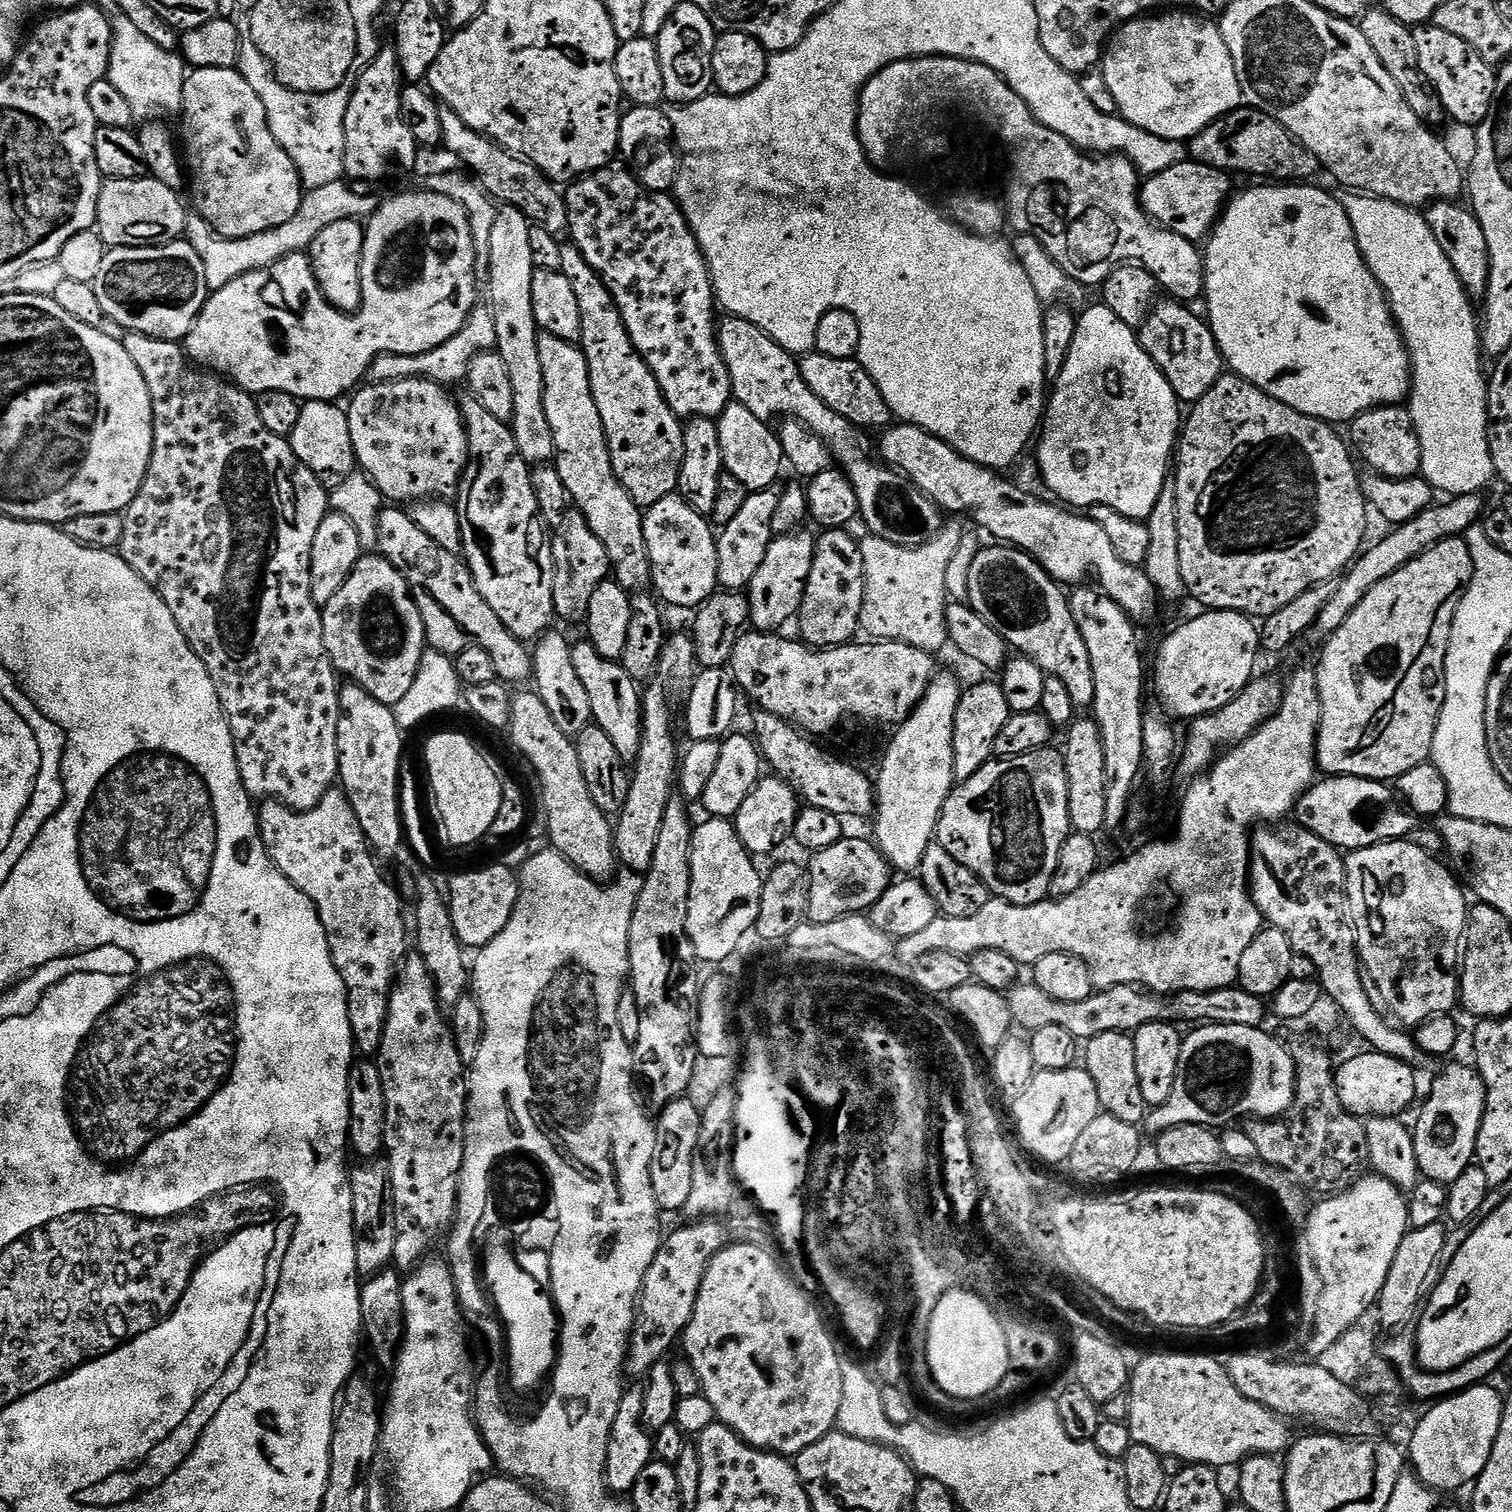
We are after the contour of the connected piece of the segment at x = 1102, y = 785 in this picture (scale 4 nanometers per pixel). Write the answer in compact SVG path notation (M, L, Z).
M1073 719L1066 729L1062 755L1068 779L1068 822L1072 832L1096 836L1105 831L1106 822L1106 750L1102 750L1102 734L1095 719Z

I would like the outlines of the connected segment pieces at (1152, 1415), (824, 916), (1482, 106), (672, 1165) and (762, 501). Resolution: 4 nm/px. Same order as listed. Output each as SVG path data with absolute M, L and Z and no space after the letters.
M1148 1356L1137 1368L1135 1365L1131 1369L1130 1383L1126 1391L1130 1398L1130 1414L1126 1423L1132 1435L1132 1443L1150 1446L1150 1450L1154 1450L1162 1457L1173 1455L1186 1460L1188 1464L1209 1464L1211 1468L1225 1470L1224 1468L1230 1467L1231 1464L1233 1466L1239 1465L1241 1462L1247 1460L1249 1456L1276 1456L1283 1453L1289 1447L1289 1425L1286 1423L1284 1417L1275 1416L1269 1408L1258 1406L1258 1402L1250 1402L1250 1398L1246 1398L1238 1390L1238 1386L1234 1386L1234 1382L1230 1382L1227 1367L1221 1361L1219 1364L1212 1356Z
M845 838L813 855L808 877L808 916L811 923L830 922L840 916L867 913L878 902L878 898L882 898L888 885L893 883L894 872L888 859L871 839L868 840Z
M1431 22L1419 25L1414 31L1414 46L1418 46L1420 69L1428 81L1436 87L1445 113L1460 124L1478 126L1486 118L1492 105L1496 89L1497 73L1493 65L1481 56L1462 38L1454 38L1447 30L1442 30Z
M679 1098L665 1103L659 1110L660 1121L655 1121L656 1145L650 1170L650 1182L654 1186L654 1198L661 1213L683 1213L690 1198L690 1186L694 1183L694 1154L698 1150L698 1130L702 1126L701 1111L689 1098Z
M765 490L749 492L742 510L734 517L734 522L723 525L716 538L718 550L718 585L724 590L744 590L749 582L758 574L758 566L762 566L762 558L766 558L766 550L772 545L774 533L774 510L778 507L780 492Z

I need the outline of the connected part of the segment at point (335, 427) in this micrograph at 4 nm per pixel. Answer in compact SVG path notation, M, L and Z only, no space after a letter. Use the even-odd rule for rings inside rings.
M309 400L301 403L300 421L294 426L290 443L294 454L331 490L342 486L346 478L357 471L358 465L354 454L354 442L350 438L348 413L341 405L327 400Z

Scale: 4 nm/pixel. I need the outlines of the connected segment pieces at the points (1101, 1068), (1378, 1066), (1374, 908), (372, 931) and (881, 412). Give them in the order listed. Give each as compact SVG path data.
M1126 1032L1098 1034L1087 1041L1082 1052L1082 1064L1087 1068L1094 1086L1098 1086L1098 1102L1107 1115L1118 1118L1121 1122L1143 1125L1150 1106L1142 1098L1142 1086L1138 1084L1138 1061L1134 1058L1134 1042Z
M1363 1050L1358 1056L1352 1056L1336 1070L1338 1098L1342 1106L1355 1116L1399 1117L1416 1100L1416 1071L1411 1064L1398 1058L1390 1058L1381 1052Z
M1411 839L1391 840L1385 844L1375 844L1357 852L1349 852L1344 856L1344 873L1346 874L1346 882L1348 883L1348 901L1352 907L1352 917L1356 919L1356 949L1360 951L1360 963L1363 971L1366 973L1367 979L1371 981L1374 988L1374 983L1376 983L1377 989L1375 988L1375 991L1378 993L1378 996L1378 991L1380 991L1380 996L1384 999L1385 1004L1383 1004L1383 1007L1389 1013L1392 1011L1401 1020L1401 1022L1399 1021L1401 1025L1409 1024L1409 1026L1415 1026L1435 1016L1451 1013L1453 1011L1452 1007L1457 1007L1460 995L1458 965L1462 960L1462 941L1466 936L1466 925L1470 911L1470 903L1468 904L1469 897L1466 895L1461 881L1454 875L1453 869L1447 863L1445 863L1446 865L1439 864L1432 856L1435 855L1429 849L1412 844Z
M343 791L327 792L322 802L308 812L298 812L289 804L282 804L275 798L268 798L259 805L258 819L260 837L270 854L272 861L310 898L318 910L322 926L328 935L328 945L332 961L342 974L342 982L348 991L348 1009L354 1048L361 1057L372 1058L380 1051L384 1038L384 1027L388 1022L388 1007L392 998L392 988L396 977L404 966L410 949L410 928L404 925L404 908L400 905L401 893L384 881L380 873L377 857L364 839L358 818L352 809L347 795Z
M813 350L800 360L800 373L806 386L810 386L810 390L814 390L814 394L818 394L818 398L822 398L826 406L830 406L830 410L842 414L842 418L846 418L857 428L884 430L893 423L894 417L886 398L882 398L874 378L870 378L870 374L861 366L859 359L830 358L830 354Z

